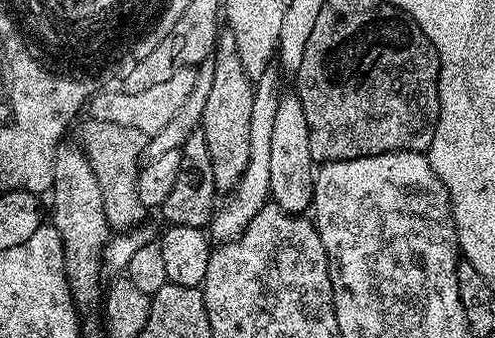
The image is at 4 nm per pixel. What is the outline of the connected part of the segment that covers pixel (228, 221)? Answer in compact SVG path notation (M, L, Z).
M269 67L260 77L254 78L255 94L253 95L253 112L249 118L249 163L241 175L239 184L235 186L233 195L218 206L214 217L211 218L209 236L212 242L226 243L235 241L245 231L245 227L261 211L263 205L268 204L271 192L269 191L269 158L271 144L273 144L273 122L277 115L277 103L281 96L279 89L280 70Z

